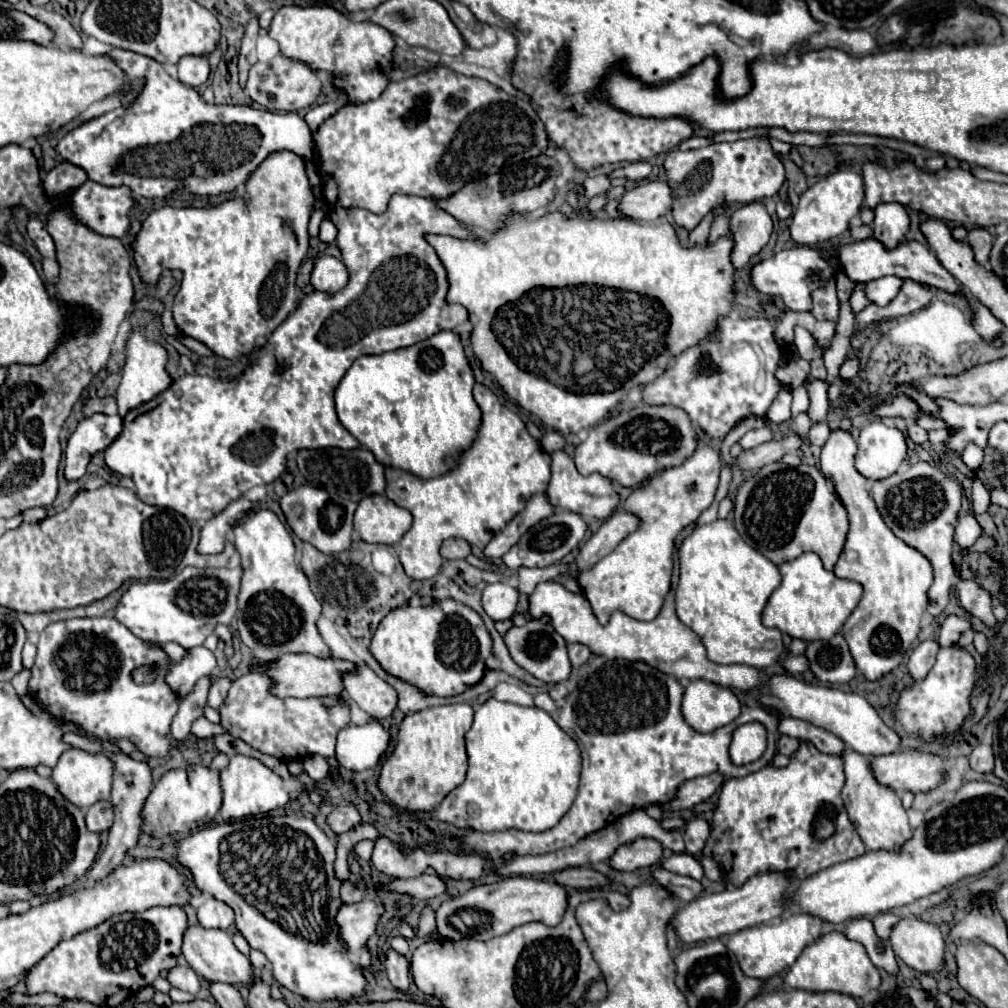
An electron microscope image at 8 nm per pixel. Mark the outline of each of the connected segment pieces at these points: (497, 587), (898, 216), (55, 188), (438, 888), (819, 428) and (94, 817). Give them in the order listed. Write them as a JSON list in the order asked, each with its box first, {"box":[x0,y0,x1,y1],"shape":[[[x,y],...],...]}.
[{"box":[483,582,517,620],"shape":[[[495,582],[483,590],[483,608],[493,620],[509,620],[517,606],[517,590],[509,584]]]},{"box":[873,204,909,250],"shape":[[[879,204],[875,208],[875,224],[873,224],[875,240],[879,240],[887,250],[897,248],[905,234],[909,232],[909,214],[901,204]]]},{"box":[43,160,87,196],"shape":[[[59,160],[57,166],[47,172],[43,186],[49,196],[63,196],[69,190],[77,188],[79,184],[83,184],[85,180],[87,180],[87,174],[83,168],[67,162],[67,160]]]},{"box":[381,874,447,932],"shape":[[[422,874],[418,878],[409,878],[409,880],[395,880],[389,886],[381,886],[385,890],[391,892],[399,892],[399,894],[411,894],[415,903],[411,913],[409,914],[409,924],[416,932],[418,928],[420,913],[427,904],[431,896],[439,896],[447,890],[445,881],[441,878],[435,878],[427,874]]]},{"box":[809,422,829,446],"shape":[[[825,422],[821,424],[813,424],[811,430],[809,430],[809,444],[817,444],[817,446],[823,446],[827,442],[827,436],[829,436],[829,426]]]},{"box":[85,800,115,834],"shape":[[[109,800],[95,802],[93,806],[87,808],[87,814],[85,814],[87,828],[97,834],[103,830],[109,830],[113,824],[113,818],[115,818],[115,812],[113,812],[113,804]]]}]

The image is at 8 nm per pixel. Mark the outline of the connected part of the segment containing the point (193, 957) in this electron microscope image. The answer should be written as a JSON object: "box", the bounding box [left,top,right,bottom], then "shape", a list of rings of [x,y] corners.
{"box":[181,924,251,984],"shape":[[[193,924],[185,930],[183,936],[183,946],[181,952],[187,960],[187,964],[205,980],[209,982],[227,982],[227,984],[239,984],[239,982],[249,982],[251,980],[251,962],[247,956],[243,956],[231,936],[223,930],[207,930],[201,924]]]}

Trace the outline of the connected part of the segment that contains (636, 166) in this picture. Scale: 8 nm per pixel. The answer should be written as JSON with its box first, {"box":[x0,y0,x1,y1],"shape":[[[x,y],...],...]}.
{"box":[609,162,651,180],"shape":[[[631,162],[609,174],[609,178],[627,178],[627,180],[645,180],[651,174],[649,162]]]}

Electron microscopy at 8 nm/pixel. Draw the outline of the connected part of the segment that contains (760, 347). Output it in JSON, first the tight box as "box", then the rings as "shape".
{"box":[643,318,789,440],"shape":[[[719,318],[709,336],[705,336],[697,346],[675,356],[659,378],[645,384],[643,402],[649,406],[677,406],[685,410],[693,424],[713,440],[723,440],[733,426],[747,416],[765,416],[779,390],[783,390],[783,384],[777,380],[775,372],[781,362],[789,360],[789,352],[781,348],[773,336],[777,324],[777,318]]]}

